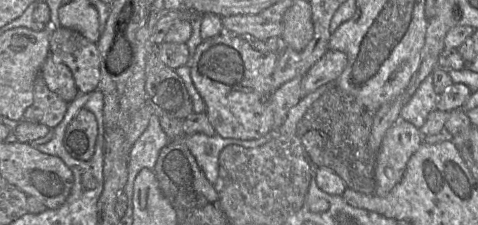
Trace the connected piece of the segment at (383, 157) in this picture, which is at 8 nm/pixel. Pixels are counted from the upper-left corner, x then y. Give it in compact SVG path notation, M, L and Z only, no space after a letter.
M401 119L386 132L376 156L376 196L386 196L401 181L409 159L422 142L419 129Z

